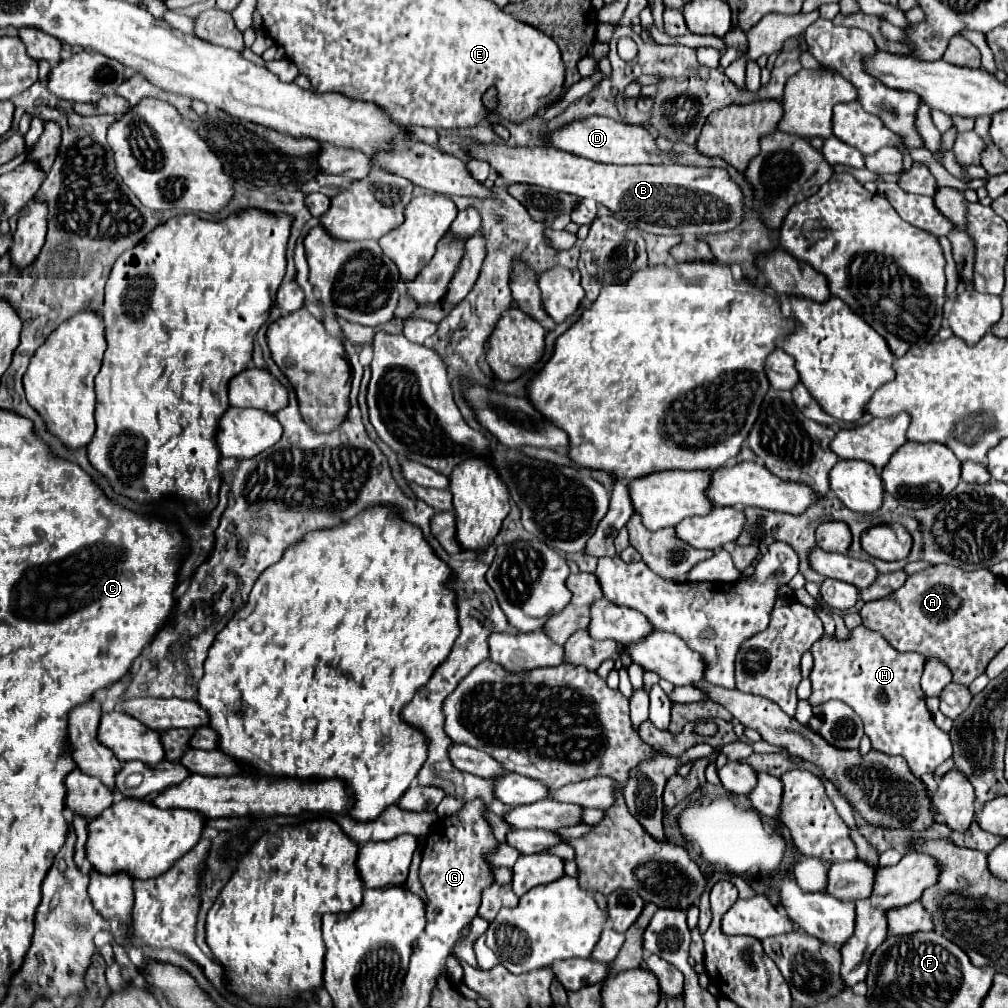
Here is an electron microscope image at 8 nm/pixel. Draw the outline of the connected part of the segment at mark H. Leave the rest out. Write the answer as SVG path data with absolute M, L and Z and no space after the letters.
M864 625L852 629L848 639L838 639L836 635L820 637L810 647L810 653L814 657L814 667L810 673L812 695L808 699L812 703L812 707L820 705L824 701L830 701L830 699L840 699L846 705L850 705L860 715L860 719L864 723L864 733L870 737L872 747L878 751L884 751L888 755L902 755L908 761L908 765L916 777L936 771L936 767L950 757L950 753L952 753L950 733L946 733L934 725L932 713L926 707L926 695L922 693L922 687L920 687L920 677L922 677L922 669L924 669L924 661L922 661L920 653L898 653L898 649L894 649L882 637L882 633L864 629Z

